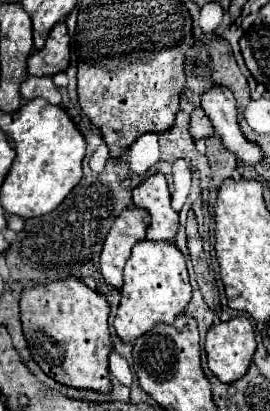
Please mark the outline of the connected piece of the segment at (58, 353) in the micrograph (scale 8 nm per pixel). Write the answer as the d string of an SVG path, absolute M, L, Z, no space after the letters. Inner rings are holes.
M75 278L57 280L51 284L35 284L25 288L21 296L21 322L33 360L45 374L71 388L95 390L101 394L111 392L107 362L113 342L109 336L107 318L109 304L105 296L97 294Z

